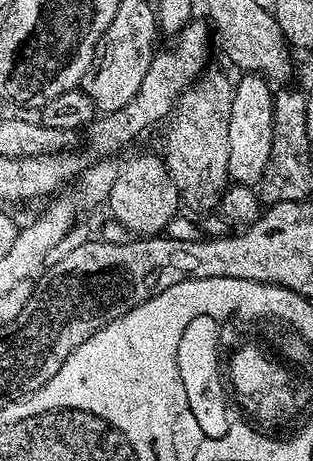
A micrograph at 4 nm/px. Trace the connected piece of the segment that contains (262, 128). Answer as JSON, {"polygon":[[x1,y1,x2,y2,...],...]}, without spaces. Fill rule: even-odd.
{"polygon":[[242,73,236,79,233,87,233,99,231,100,231,125,227,135,227,168,229,177,236,185,256,187,261,181,263,172,267,168,267,160,271,160,271,140,273,139,273,115,274,87,260,74]]}

